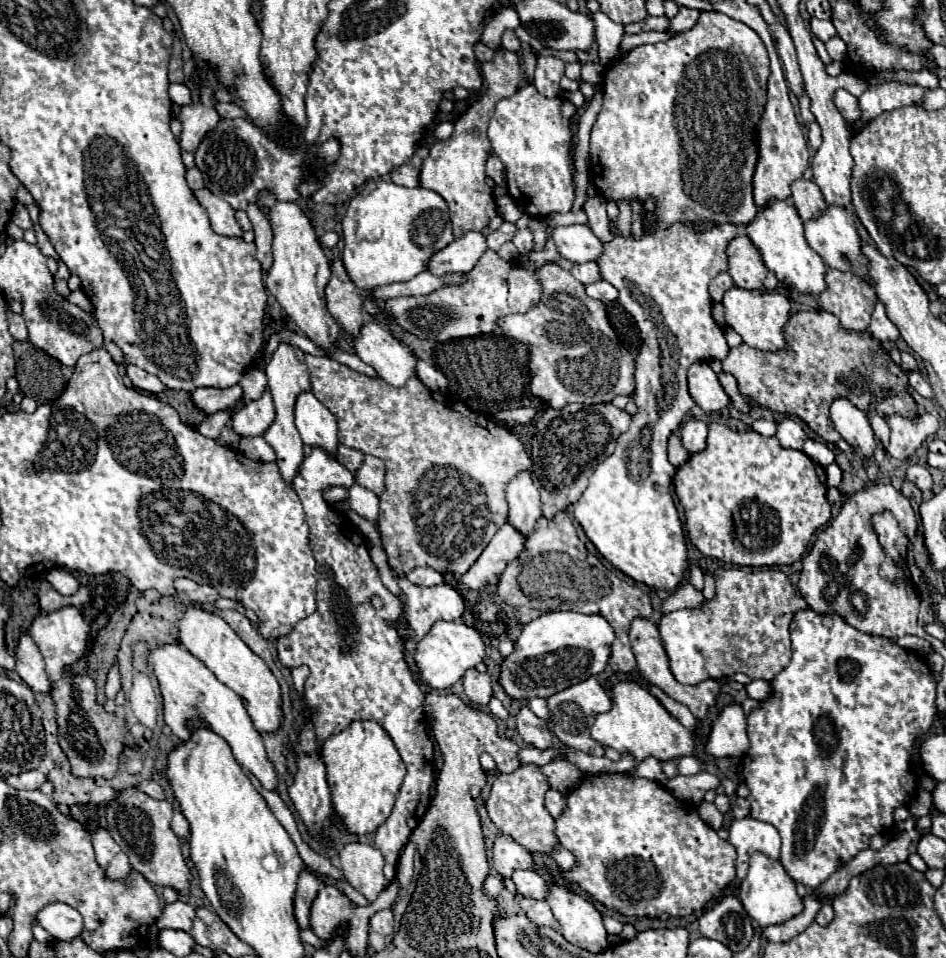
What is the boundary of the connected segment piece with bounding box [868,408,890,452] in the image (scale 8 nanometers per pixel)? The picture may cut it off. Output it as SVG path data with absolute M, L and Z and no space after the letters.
M870 408L870 412L868 412L868 418L870 418L870 424L872 424L872 430L874 430L874 434L876 434L876 438L880 440L880 444L882 444L882 448L884 448L884 452L888 452L888 434L890 434L890 428L888 428L888 424L874 412L874 408Z

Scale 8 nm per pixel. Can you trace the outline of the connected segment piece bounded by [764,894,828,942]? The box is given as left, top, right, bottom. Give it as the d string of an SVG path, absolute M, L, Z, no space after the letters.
M808 894L808 896L804 898L804 910L802 910L798 916L786 920L784 924L776 924L776 926L764 928L764 936L766 936L768 940L776 940L776 942L794 938L796 934L804 932L804 930L814 922L814 918L816 918L816 914L818 914L818 910L820 910L820 906L822 906L824 902L828 902L828 900L814 900L814 898Z

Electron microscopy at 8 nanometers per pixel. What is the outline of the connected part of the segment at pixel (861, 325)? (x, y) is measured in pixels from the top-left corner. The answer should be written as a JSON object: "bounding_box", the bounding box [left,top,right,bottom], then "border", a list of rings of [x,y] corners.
{"bounding_box":[818,268,876,330],"border":[[[832,268],[826,272],[826,282],[828,290],[818,296],[820,308],[838,316],[844,328],[864,330],[876,304],[874,288],[850,272]]]}

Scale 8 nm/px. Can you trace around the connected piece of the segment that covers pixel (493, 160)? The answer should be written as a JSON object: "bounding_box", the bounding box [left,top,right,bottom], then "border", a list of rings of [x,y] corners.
{"bounding_box":[486,156,506,186],"border":[[[490,156],[488,158],[488,164],[486,164],[486,174],[498,184],[498,186],[506,186],[506,178],[504,178],[504,166],[502,162],[496,158],[496,156]]]}

